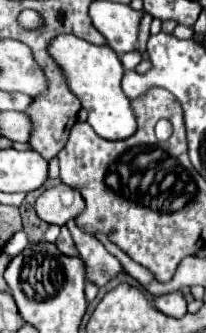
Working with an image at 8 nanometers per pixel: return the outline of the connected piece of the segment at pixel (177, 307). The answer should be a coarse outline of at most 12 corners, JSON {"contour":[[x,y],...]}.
{"contour":[[179,291],[153,301],[169,317],[183,317],[187,301]]}

